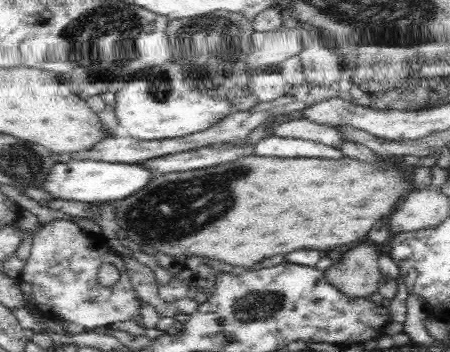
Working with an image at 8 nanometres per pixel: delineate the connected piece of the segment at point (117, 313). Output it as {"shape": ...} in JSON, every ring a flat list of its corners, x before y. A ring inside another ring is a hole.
{"shape":[[56,219,40,226,41,228,34,236,29,256,17,277,18,287,25,301,35,307,44,318,80,323,86,330,109,327,116,321,127,321,127,319,133,319,137,323,141,321,142,299,131,286,131,277,127,272,125,258,109,247,103,233,83,232,77,223,66,219],[105,264,115,265,121,273,119,285,115,285,111,289,105,289,98,284,97,271]]}

